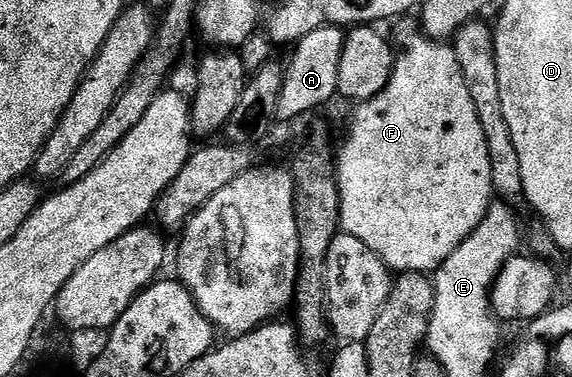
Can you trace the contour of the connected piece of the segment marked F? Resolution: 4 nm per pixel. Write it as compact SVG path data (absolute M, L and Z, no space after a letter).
M409 19L402 20L395 37L395 56L389 82L379 95L360 102L353 113L349 134L335 157L341 200L340 232L367 243L394 274L432 274L483 223L495 194L487 139L471 103L452 44L426 37Z

